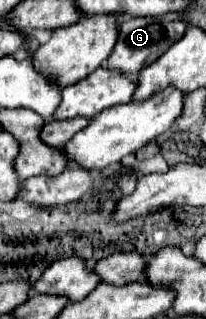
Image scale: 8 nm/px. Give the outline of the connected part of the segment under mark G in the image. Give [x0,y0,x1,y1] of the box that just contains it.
[107,17,187,81]

